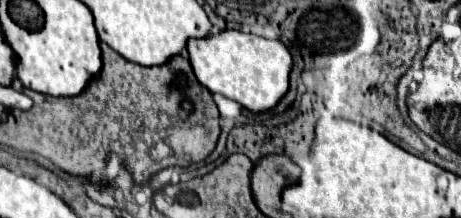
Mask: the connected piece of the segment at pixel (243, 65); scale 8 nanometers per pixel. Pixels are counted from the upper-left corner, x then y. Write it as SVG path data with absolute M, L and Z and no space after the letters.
M226 30L220 36L190 40L188 54L200 84L212 90L212 94L222 94L254 114L272 110L290 88L292 56L278 39L244 34L238 30Z

